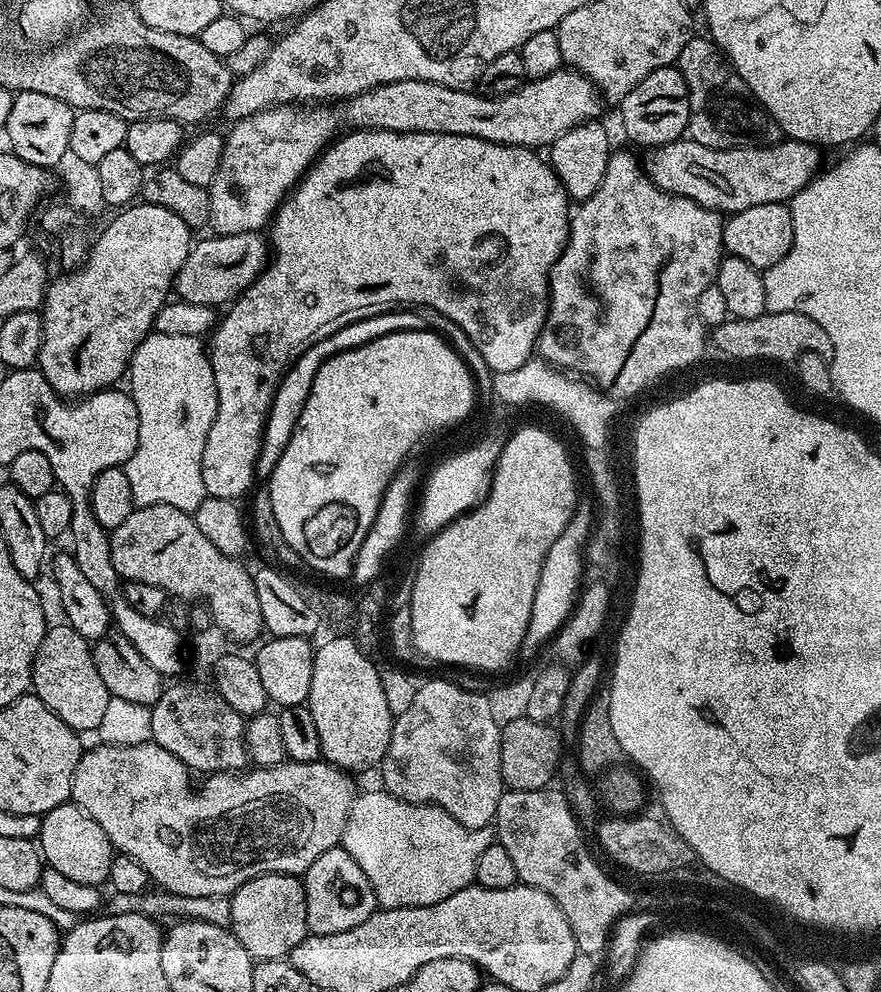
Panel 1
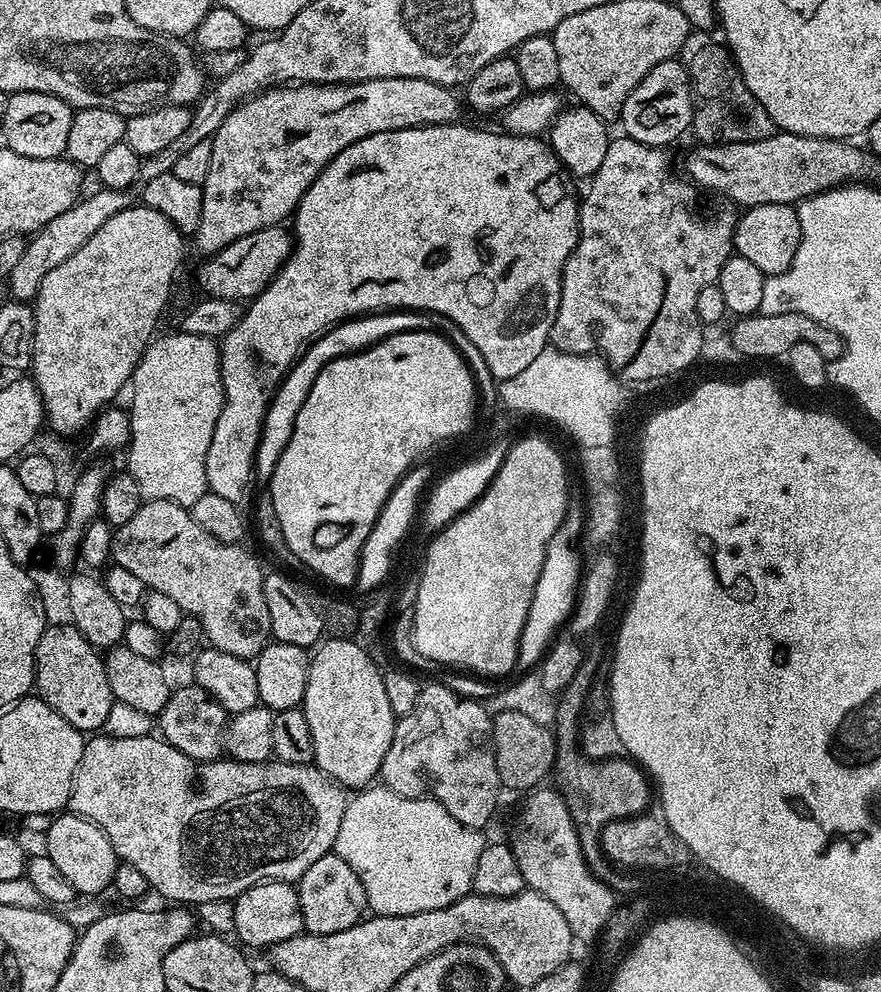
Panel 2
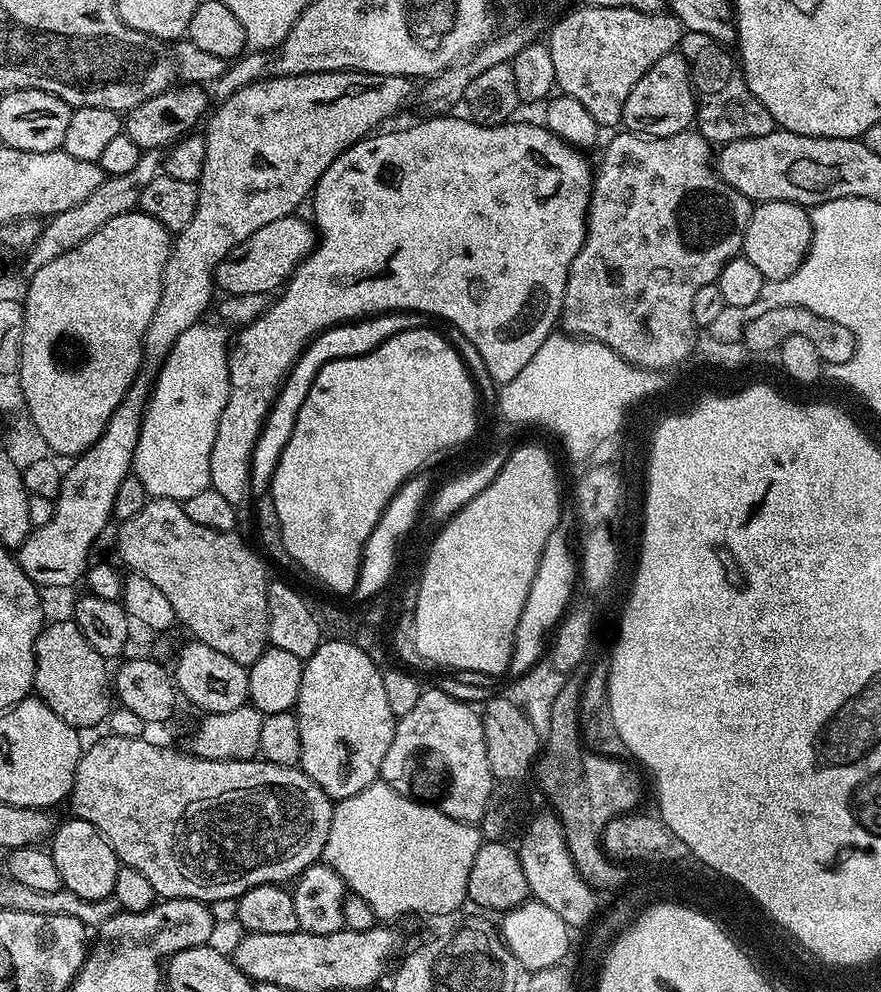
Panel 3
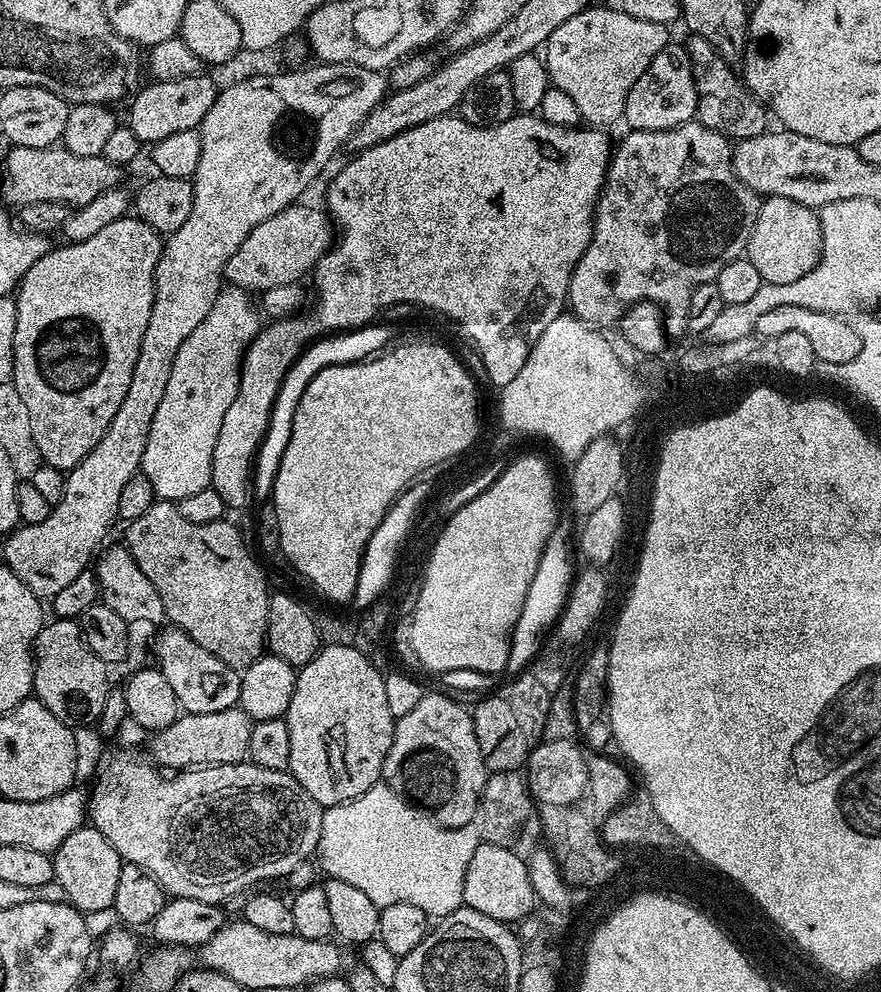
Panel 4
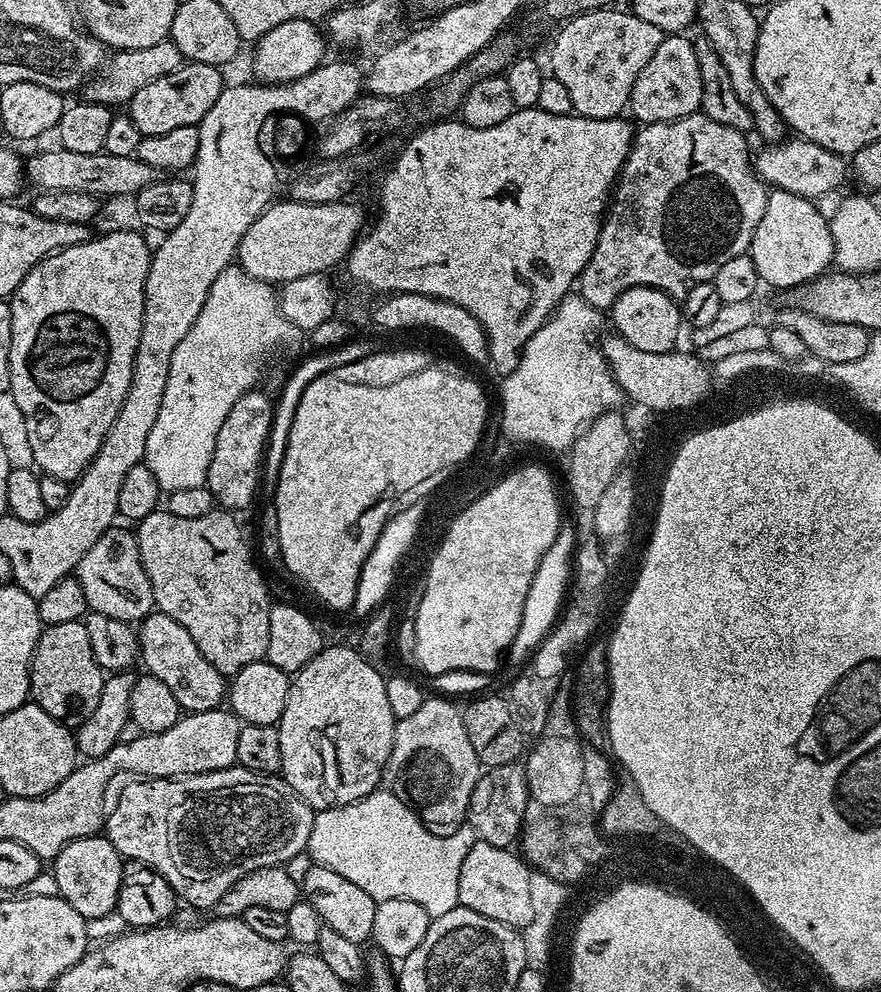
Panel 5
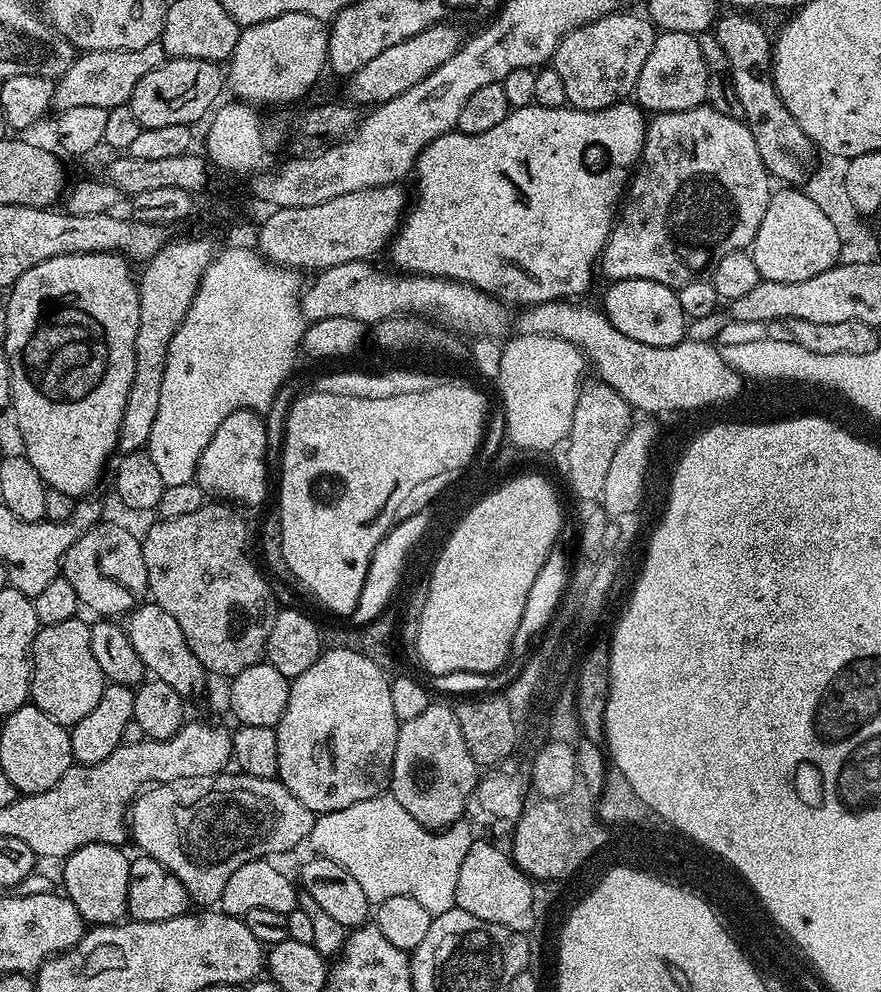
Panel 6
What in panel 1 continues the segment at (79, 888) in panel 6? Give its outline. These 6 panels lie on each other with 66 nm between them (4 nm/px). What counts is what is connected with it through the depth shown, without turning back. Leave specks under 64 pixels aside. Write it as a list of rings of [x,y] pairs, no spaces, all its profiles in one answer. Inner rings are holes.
[[[69,802],[44,813],[38,847],[45,865],[73,882],[100,886],[108,879],[114,855],[110,838],[106,838],[106,830],[102,830],[102,826],[98,826],[98,822],[94,822],[94,818],[90,818],[90,814],[83,812],[77,804]]]

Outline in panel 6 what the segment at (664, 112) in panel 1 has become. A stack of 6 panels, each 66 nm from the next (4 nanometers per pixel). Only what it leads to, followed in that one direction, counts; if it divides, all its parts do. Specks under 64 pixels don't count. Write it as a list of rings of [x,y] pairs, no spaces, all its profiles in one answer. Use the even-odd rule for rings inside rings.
[[[660,32],[642,65],[642,74],[634,89],[634,100],[645,113],[681,112],[697,108],[708,98],[708,63],[695,36],[677,32]]]

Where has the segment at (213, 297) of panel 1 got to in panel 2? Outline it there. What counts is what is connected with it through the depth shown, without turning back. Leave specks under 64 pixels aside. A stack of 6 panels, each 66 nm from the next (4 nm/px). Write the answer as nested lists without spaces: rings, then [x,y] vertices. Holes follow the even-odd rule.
[[[277,226],[274,228],[263,228],[254,234],[246,234],[242,238],[238,238],[234,242],[230,242],[222,250],[211,253],[207,257],[208,260],[200,268],[200,288],[204,296],[213,296],[214,298],[226,298],[227,300],[238,300],[241,302],[251,301],[253,298],[259,296],[260,291],[269,284],[272,279],[280,273],[282,267],[288,256],[292,253],[292,246],[294,240],[284,226]]]

